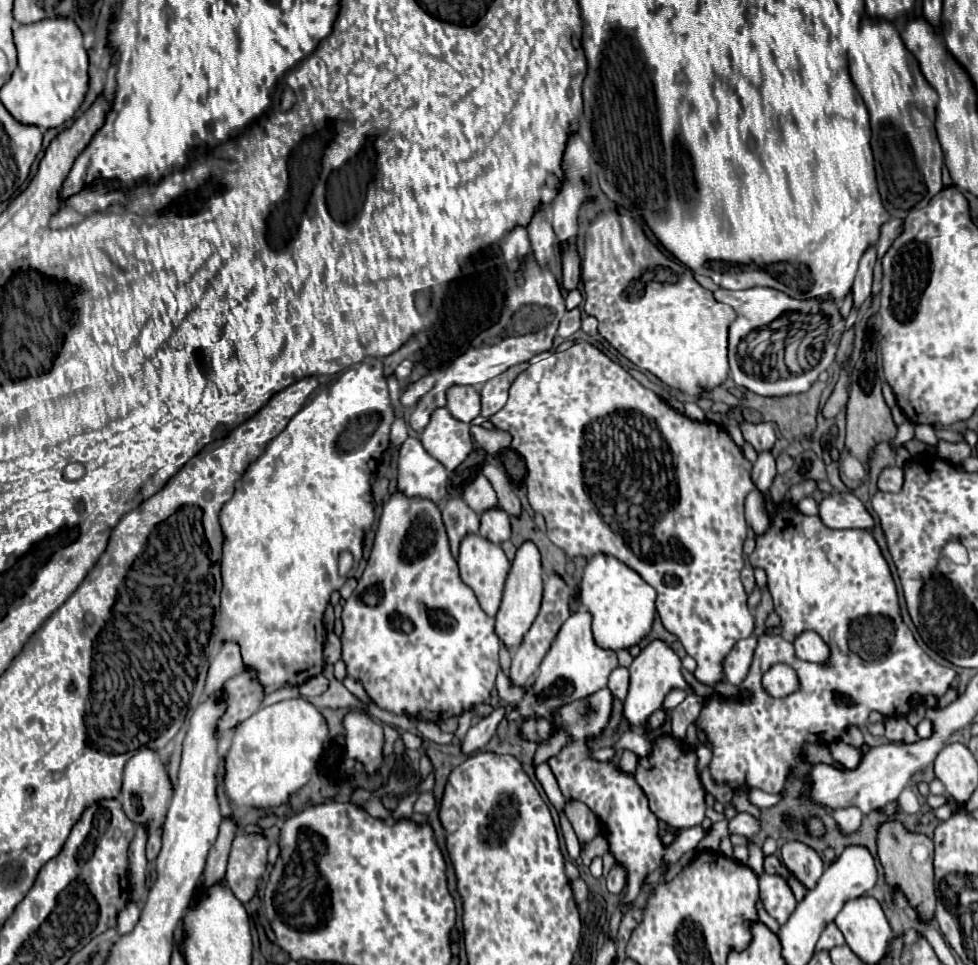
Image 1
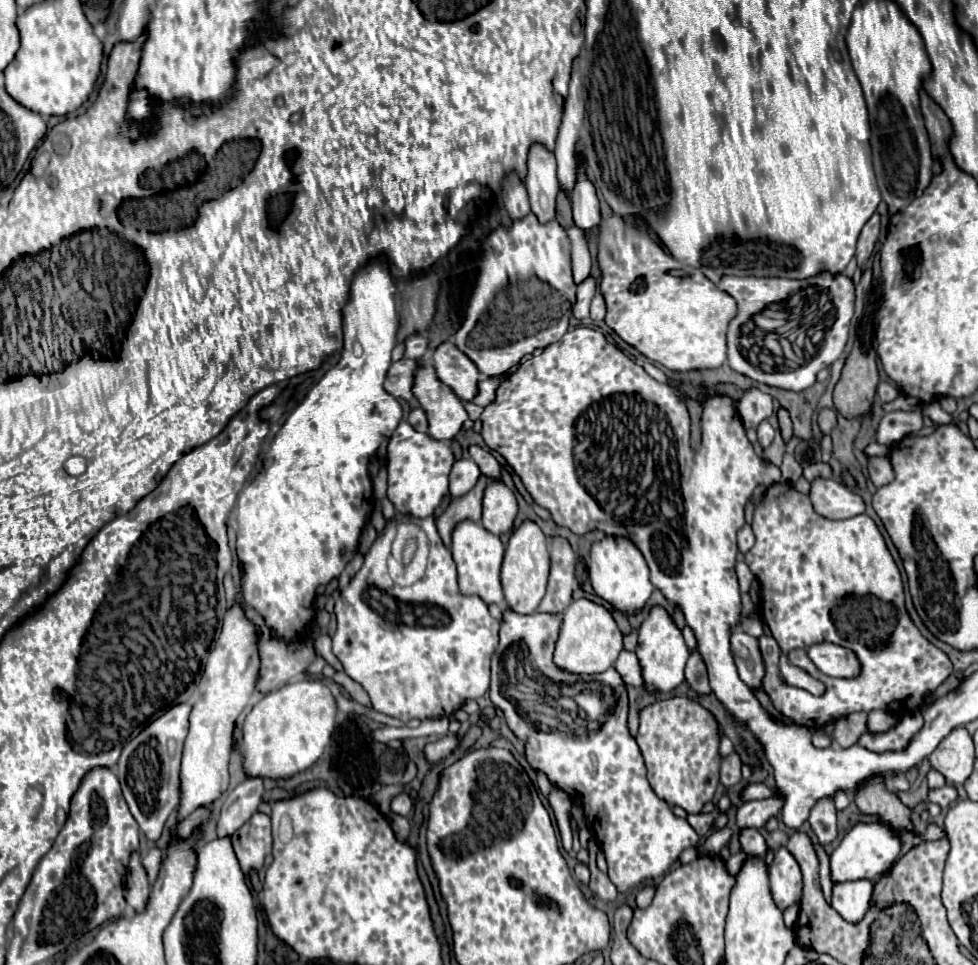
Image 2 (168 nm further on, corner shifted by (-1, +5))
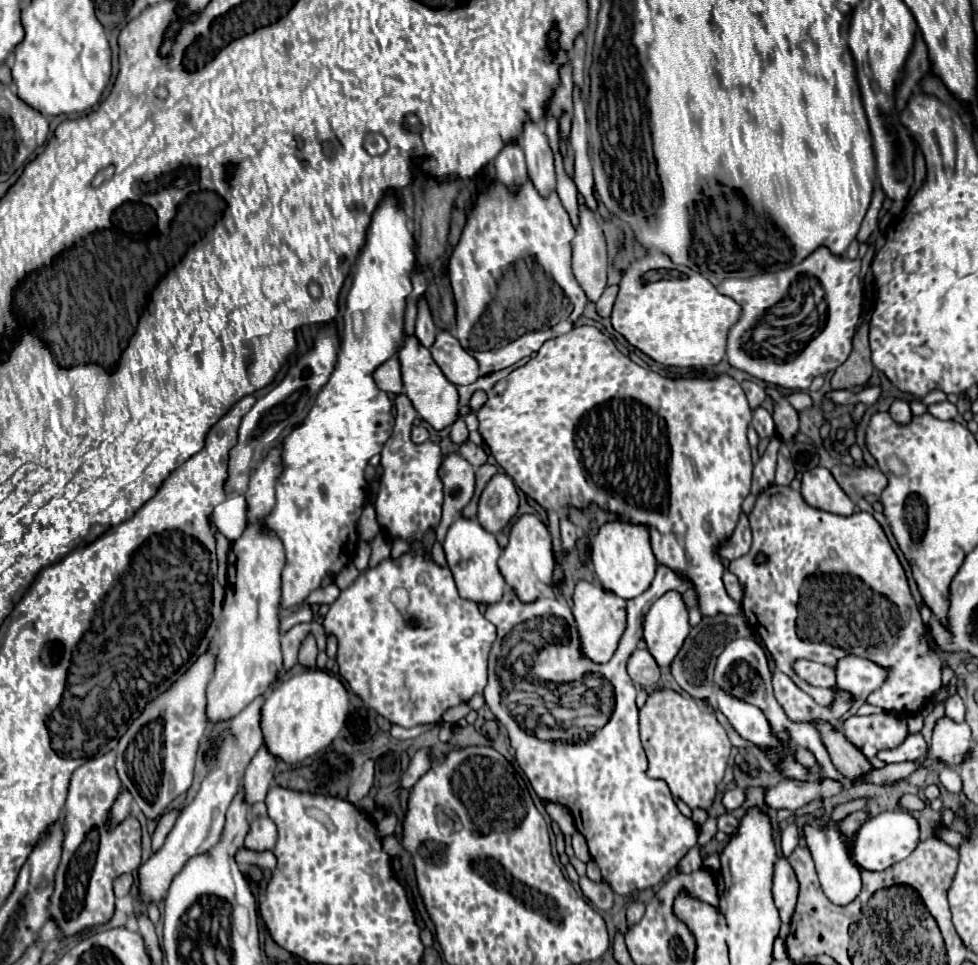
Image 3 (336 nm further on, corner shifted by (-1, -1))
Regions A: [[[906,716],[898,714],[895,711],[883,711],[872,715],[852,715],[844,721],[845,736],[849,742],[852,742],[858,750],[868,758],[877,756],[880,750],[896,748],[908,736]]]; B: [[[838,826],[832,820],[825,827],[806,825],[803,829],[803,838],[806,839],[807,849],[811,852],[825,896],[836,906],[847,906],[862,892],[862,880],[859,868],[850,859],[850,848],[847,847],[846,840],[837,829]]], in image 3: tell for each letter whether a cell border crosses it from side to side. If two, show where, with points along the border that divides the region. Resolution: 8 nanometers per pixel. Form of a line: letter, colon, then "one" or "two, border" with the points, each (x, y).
A: one
B: one

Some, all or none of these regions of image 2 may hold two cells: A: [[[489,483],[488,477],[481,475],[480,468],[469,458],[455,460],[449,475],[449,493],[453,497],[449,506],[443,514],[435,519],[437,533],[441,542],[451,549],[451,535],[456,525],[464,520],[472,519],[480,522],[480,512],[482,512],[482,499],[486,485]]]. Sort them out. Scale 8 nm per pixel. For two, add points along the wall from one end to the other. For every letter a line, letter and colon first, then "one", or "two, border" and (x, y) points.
A: two, border (480, 474), (466, 493), (453, 498)

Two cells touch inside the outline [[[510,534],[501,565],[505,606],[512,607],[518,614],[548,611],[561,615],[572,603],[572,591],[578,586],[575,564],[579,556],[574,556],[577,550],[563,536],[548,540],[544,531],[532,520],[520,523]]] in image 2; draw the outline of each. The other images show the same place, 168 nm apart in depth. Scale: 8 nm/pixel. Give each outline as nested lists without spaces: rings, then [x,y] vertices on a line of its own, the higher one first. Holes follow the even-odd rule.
[[[525,520],[512,529],[510,538],[505,546],[501,565],[501,584],[505,595],[505,606],[512,607],[518,614],[532,614],[538,607],[547,592],[547,582],[551,570],[549,555],[549,540],[532,520]]]
[[[563,536],[549,540],[549,555],[551,570],[547,582],[547,592],[542,599],[538,611],[548,611],[553,614],[563,613],[573,601],[573,590],[578,586],[575,577],[575,564],[579,558],[577,550]]]

